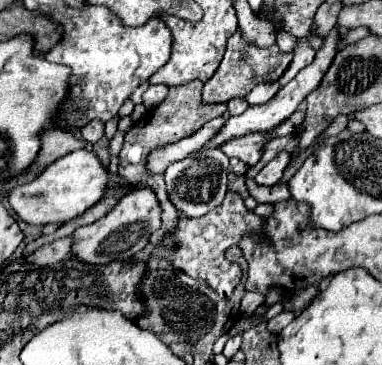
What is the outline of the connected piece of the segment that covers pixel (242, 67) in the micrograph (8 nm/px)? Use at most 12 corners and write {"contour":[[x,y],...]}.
{"contour":[[237,31],[205,81],[203,101],[245,97],[277,81],[293,55],[249,45]]}

